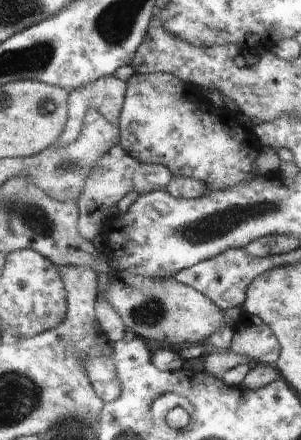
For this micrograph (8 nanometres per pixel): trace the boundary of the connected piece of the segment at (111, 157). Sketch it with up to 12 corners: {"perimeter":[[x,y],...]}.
{"perimeter":[[113,145],[86,176],[76,229],[93,241],[111,203],[165,190],[167,167]]}

